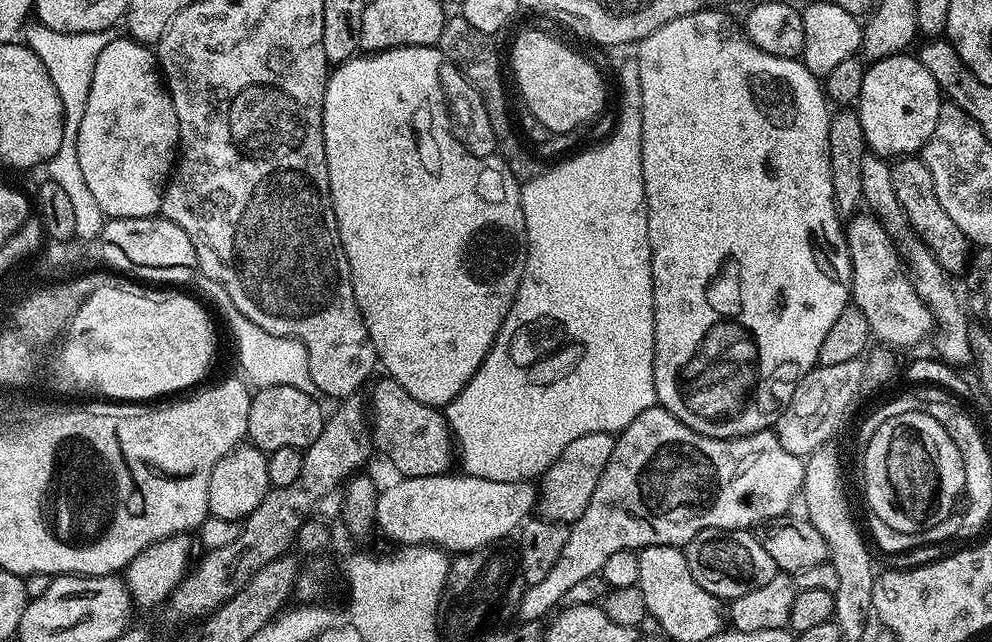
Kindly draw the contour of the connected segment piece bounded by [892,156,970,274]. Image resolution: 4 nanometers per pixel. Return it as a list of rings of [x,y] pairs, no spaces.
[[[905,156],[892,164],[894,178],[894,194],[898,194],[898,202],[916,232],[916,237],[930,250],[930,254],[949,274],[960,272],[968,264],[968,248],[970,241],[958,226],[954,226],[954,218],[942,210],[942,202],[938,202],[938,194],[934,190],[934,174],[930,174],[930,166],[926,166],[923,158]]]

